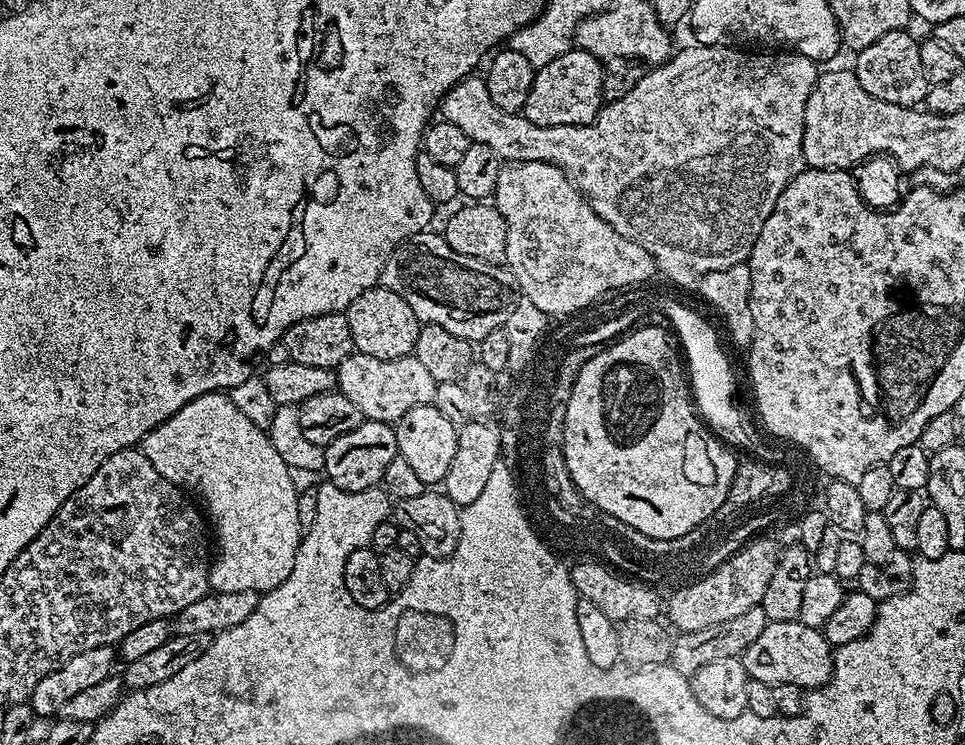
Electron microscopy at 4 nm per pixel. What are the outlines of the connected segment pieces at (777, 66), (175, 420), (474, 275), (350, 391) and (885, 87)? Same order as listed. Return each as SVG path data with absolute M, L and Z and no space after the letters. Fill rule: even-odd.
M693 43L693 48L684 48L669 56L665 64L645 71L642 82L630 90L630 94L622 94L622 98L607 101L600 112L589 124L575 124L574 126L534 126L523 114L507 112L494 106L494 98L490 98L487 79L483 75L473 74L465 80L459 80L453 88L444 95L438 109L439 115L445 120L454 122L458 130L462 130L474 144L485 144L500 156L501 161L515 162L546 162L558 166L572 179L572 184L588 200L588 204L622 238L630 238L630 242L638 242L646 254L652 256L659 275L665 276L672 284L681 284L688 288L699 285L700 279L714 270L726 270L726 266L743 264L752 252L758 234L762 234L762 225L766 218L770 218L770 210L778 202L782 190L797 174L803 172L806 165L802 138L804 137L804 115L806 102L816 85L818 75L817 61L799 56L793 51L783 50L745 50L740 46L720 47L718 45L702 45Z
M208 392L204 396L194 398L189 404L182 406L182 410L178 410L170 418L166 418L166 422L162 422L157 428L146 433L142 441L142 451L146 458L150 458L150 466L154 466L154 470L158 470L158 474L162 474L162 478L166 478L171 484L177 484L185 493L193 492L202 508L202 503L204 503L203 511L206 516L206 511L208 511L208 516L212 519L213 526L216 527L216 536L220 539L220 553L217 554L216 561L211 561L208 570L211 591L254 590L261 594L267 594L270 590L284 587L286 578L292 577L294 558L302 539L302 533L298 526L298 498L296 497L298 484L292 481L293 469L288 468L286 462L282 462L278 450L274 450L274 446L270 442L267 431L254 426L254 422L250 422L250 418L246 418L246 414L242 414L242 410L238 410L238 406L234 406L231 395L224 392Z
M425 230L417 236L403 240L390 254L386 266L380 275L380 284L394 290L414 310L416 317L422 322L442 326L442 330L450 330L450 334L458 334L458 338L469 342L479 342L490 334L490 330L504 327L518 299L516 280L507 267L498 264L487 264L478 258L470 258L466 254L458 254L458 250L450 250L439 231Z
M355 351L334 371L336 388L343 396L350 398L350 402L354 402L358 410L362 410L365 420L381 420L384 424L392 424L400 420L402 414L406 414L406 410L414 410L414 406L426 406L432 403L436 393L436 381L430 378L430 374L423 368L422 362L416 360L415 355L383 360L382 358L370 358L370 354Z
M901 30L882 34L878 42L870 42L870 46L855 53L854 71L862 90L866 90L866 94L874 94L874 98L882 98L882 102L900 104L903 108L923 105L930 87L926 74L922 74L920 40L910 33Z

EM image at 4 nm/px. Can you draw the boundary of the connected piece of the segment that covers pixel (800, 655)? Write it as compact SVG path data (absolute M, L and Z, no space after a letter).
M799 620L790 622L770 622L746 646L743 654L744 668L749 677L768 685L794 683L803 690L820 688L832 676L832 658L834 649L826 642L823 631L806 626Z

